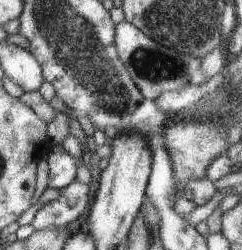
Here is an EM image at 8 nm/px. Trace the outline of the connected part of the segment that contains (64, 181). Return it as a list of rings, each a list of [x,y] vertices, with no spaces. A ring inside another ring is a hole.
[[[55,145],[47,159],[49,174],[48,187],[58,190],[64,189],[74,183],[78,176],[78,160],[62,148]]]

